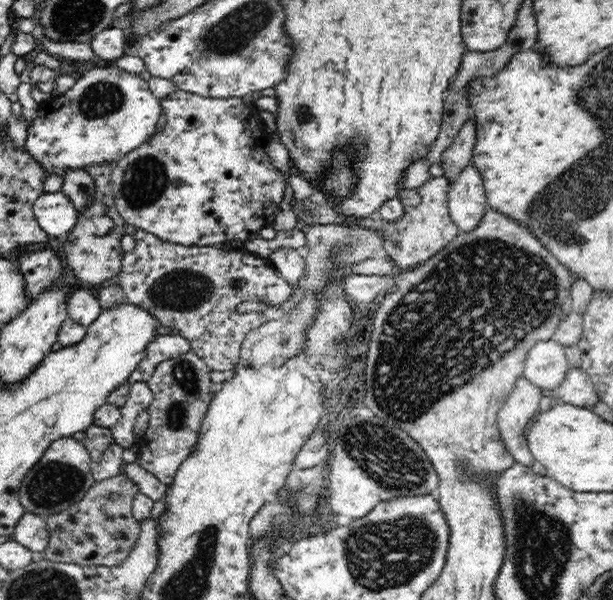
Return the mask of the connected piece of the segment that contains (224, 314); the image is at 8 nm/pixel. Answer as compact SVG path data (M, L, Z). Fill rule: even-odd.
M137 228L132 236L136 246L124 254L122 271L117 277L103 282L101 286L118 283L129 303L146 308L163 327L177 329L179 335L187 339L192 351L211 371L223 371L227 374L233 371L240 360L241 346L246 335L269 321L269 314L264 312L237 312L240 303L263 301L269 303L270 307L278 308L282 303L289 301L296 288L279 276L279 273L270 266L269 259L255 256L245 249L224 250L219 246L182 246L163 241L141 228Z

